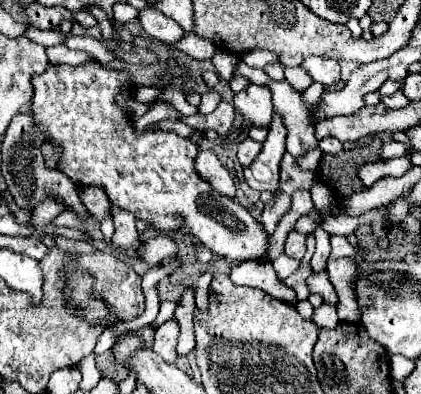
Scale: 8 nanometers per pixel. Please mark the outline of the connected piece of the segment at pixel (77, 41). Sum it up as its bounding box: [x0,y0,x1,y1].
[65,36,117,64]

